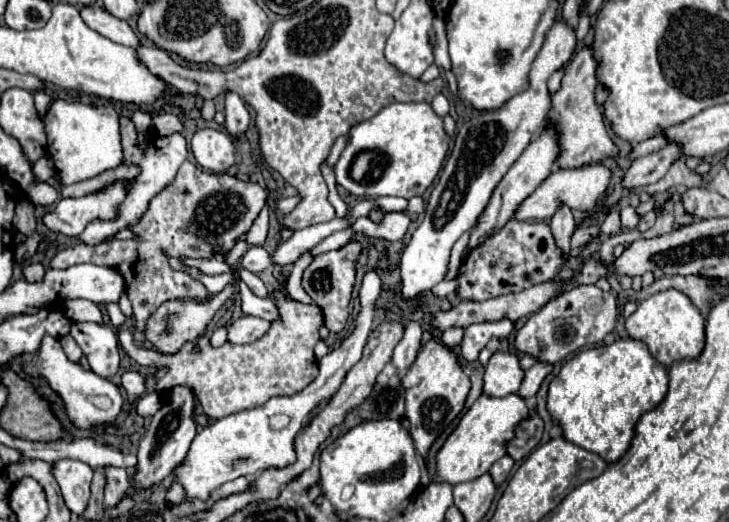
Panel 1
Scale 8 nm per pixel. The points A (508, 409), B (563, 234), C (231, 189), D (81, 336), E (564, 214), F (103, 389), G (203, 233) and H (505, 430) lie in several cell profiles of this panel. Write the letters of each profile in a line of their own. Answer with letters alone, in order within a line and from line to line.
A H
B E
C G
D
F

